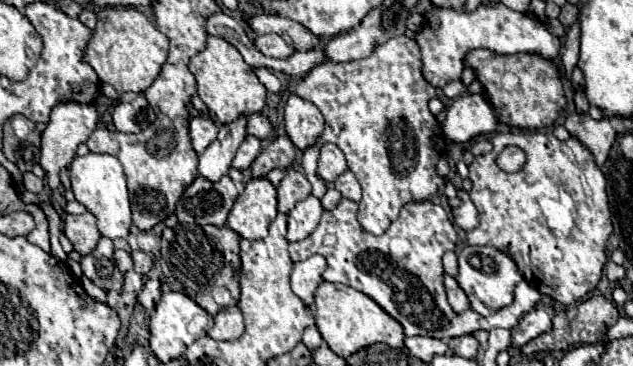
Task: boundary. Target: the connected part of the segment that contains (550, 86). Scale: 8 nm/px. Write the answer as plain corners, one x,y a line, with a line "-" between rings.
475,48
467,52
465,66
473,68
477,80
483,86
487,102
495,110
495,116
507,126
541,130
553,126
553,122
559,118
559,112
565,108
565,94
557,66
553,64
553,60
547,60
539,54
501,56
485,48

